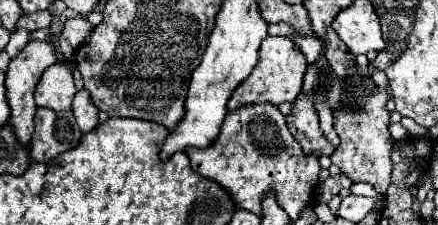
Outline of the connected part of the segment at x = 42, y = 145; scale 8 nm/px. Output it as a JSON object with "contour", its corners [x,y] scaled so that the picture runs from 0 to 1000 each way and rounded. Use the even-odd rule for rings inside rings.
{"contour":[[[91,476],[78,511],[78,609],[68,698],[87,724],[110,724],[137,680],[169,662],[183,636],[187,582],[160,493],[128,502],[119,484]]]}

